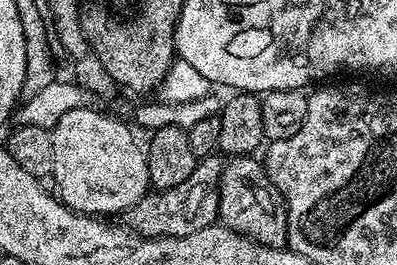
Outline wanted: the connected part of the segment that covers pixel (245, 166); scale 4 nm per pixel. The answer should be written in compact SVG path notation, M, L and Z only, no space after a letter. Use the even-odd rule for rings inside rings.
M257 156L231 157L223 164L218 184L218 221L227 229L273 249L287 248L288 215L282 192L268 179L265 164Z

